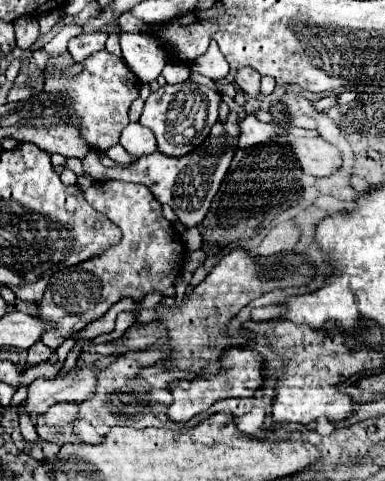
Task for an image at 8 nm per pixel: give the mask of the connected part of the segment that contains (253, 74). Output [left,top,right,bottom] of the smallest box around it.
[235,67,263,99]

